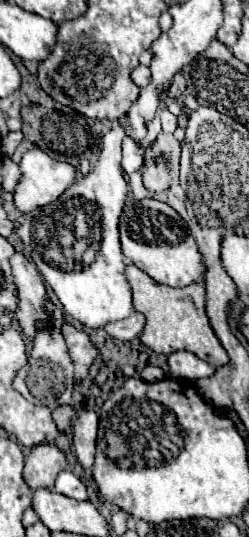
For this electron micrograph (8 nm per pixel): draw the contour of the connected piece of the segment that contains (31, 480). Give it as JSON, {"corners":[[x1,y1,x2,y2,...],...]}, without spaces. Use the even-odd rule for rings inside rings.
{"corners":[[36,445,26,459,24,481,30,489,54,489,54,479,66,469,66,457,56,445]]}

